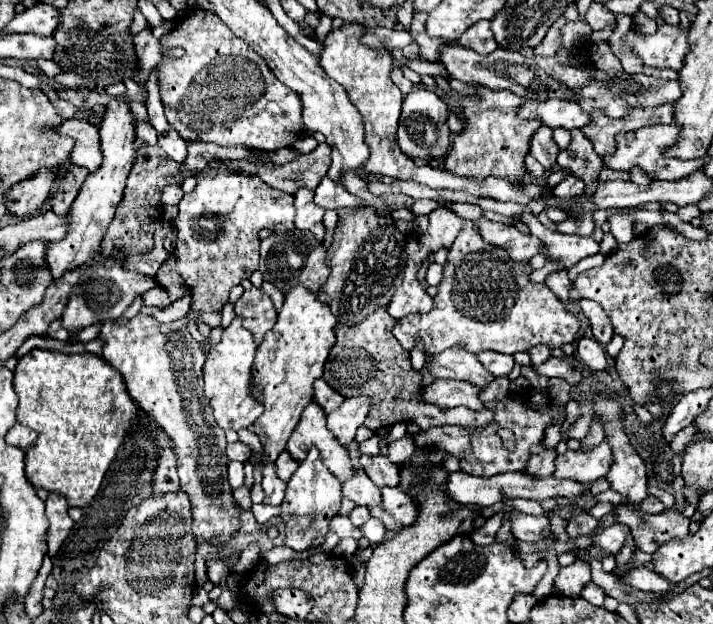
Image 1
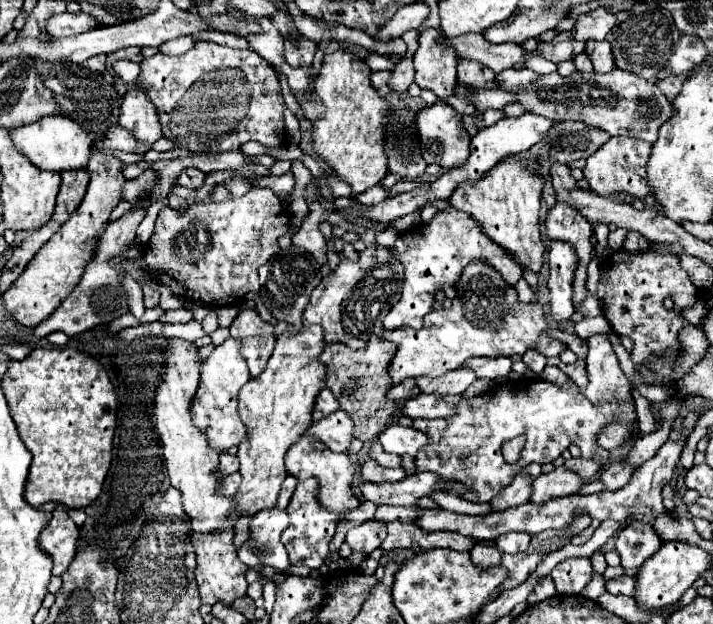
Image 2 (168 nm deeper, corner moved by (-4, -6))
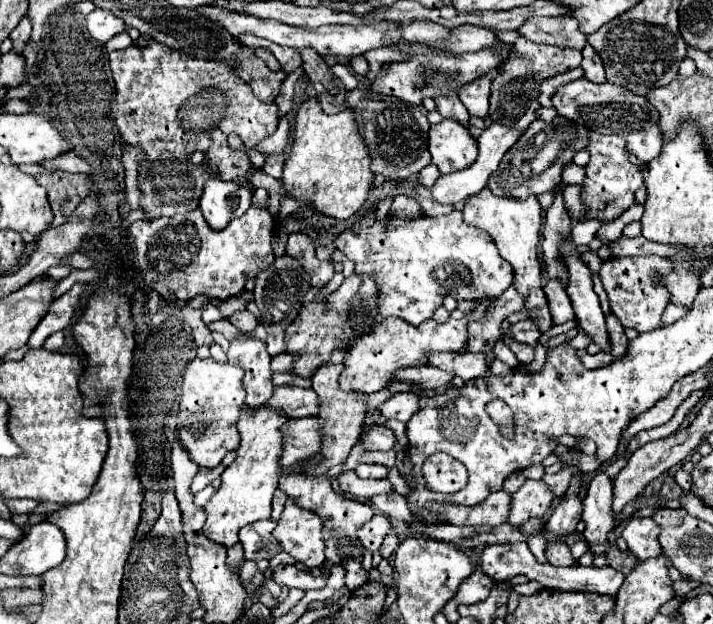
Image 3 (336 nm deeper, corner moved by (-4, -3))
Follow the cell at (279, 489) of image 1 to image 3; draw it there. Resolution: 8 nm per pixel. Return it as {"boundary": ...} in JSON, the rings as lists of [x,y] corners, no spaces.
{"boundary":[[[274,519],[254,521],[240,531],[240,543],[244,545],[244,557],[252,561],[272,559],[274,555],[282,553],[282,545],[276,543],[272,531],[278,523]]]}

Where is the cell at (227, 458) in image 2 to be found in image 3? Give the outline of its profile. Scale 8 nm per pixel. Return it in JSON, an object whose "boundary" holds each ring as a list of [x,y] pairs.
{"boundary":[[[218,465],[218,467],[202,467],[198,471],[198,475],[192,479],[192,493],[202,491],[206,485],[210,485],[214,479],[218,479],[224,469],[226,469],[224,465]]]}

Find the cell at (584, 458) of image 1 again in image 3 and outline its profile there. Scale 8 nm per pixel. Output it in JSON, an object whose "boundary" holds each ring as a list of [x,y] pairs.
{"boundary":[[[528,479],[514,495],[512,495],[512,511],[508,523],[512,527],[522,525],[530,517],[544,517],[550,513],[550,505],[554,503],[554,495],[550,493],[544,481]]]}

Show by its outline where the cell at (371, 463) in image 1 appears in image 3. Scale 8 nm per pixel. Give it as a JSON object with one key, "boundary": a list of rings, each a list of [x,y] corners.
{"boundary":[[[358,465],[356,475],[370,477],[370,479],[384,479],[384,477],[388,477],[388,467],[384,467],[384,465]]]}

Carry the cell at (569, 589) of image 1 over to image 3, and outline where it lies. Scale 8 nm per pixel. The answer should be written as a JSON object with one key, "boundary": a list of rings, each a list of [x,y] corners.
{"boundary":[[[550,543],[546,549],[546,557],[548,557],[548,563],[554,567],[570,567],[576,563],[566,543]]]}

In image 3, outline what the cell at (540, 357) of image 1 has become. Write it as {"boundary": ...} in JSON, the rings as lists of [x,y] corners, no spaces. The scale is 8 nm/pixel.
{"boundary":[[[504,337],[504,341],[506,341],[506,345],[516,353],[516,357],[518,357],[518,361],[520,363],[532,363],[534,361],[534,347],[530,347],[530,345],[526,345],[526,343],[518,343],[518,341],[512,341],[512,339],[508,339],[508,337]]]}

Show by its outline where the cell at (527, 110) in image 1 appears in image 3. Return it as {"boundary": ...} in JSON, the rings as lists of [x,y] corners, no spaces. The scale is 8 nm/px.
{"boundary":[[[492,123],[488,125],[482,135],[476,139],[478,141],[478,159],[466,167],[466,169],[460,169],[460,171],[454,171],[454,173],[448,173],[448,175],[440,175],[436,179],[436,183],[432,185],[432,201],[436,203],[442,203],[442,205],[454,205],[458,201],[464,201],[468,199],[470,195],[476,195],[478,191],[482,191],[488,183],[488,177],[498,169],[498,163],[502,161],[504,153],[514,147],[514,143],[520,139],[524,131],[518,131],[514,127],[508,127],[508,125],[502,125],[502,123]]]}

